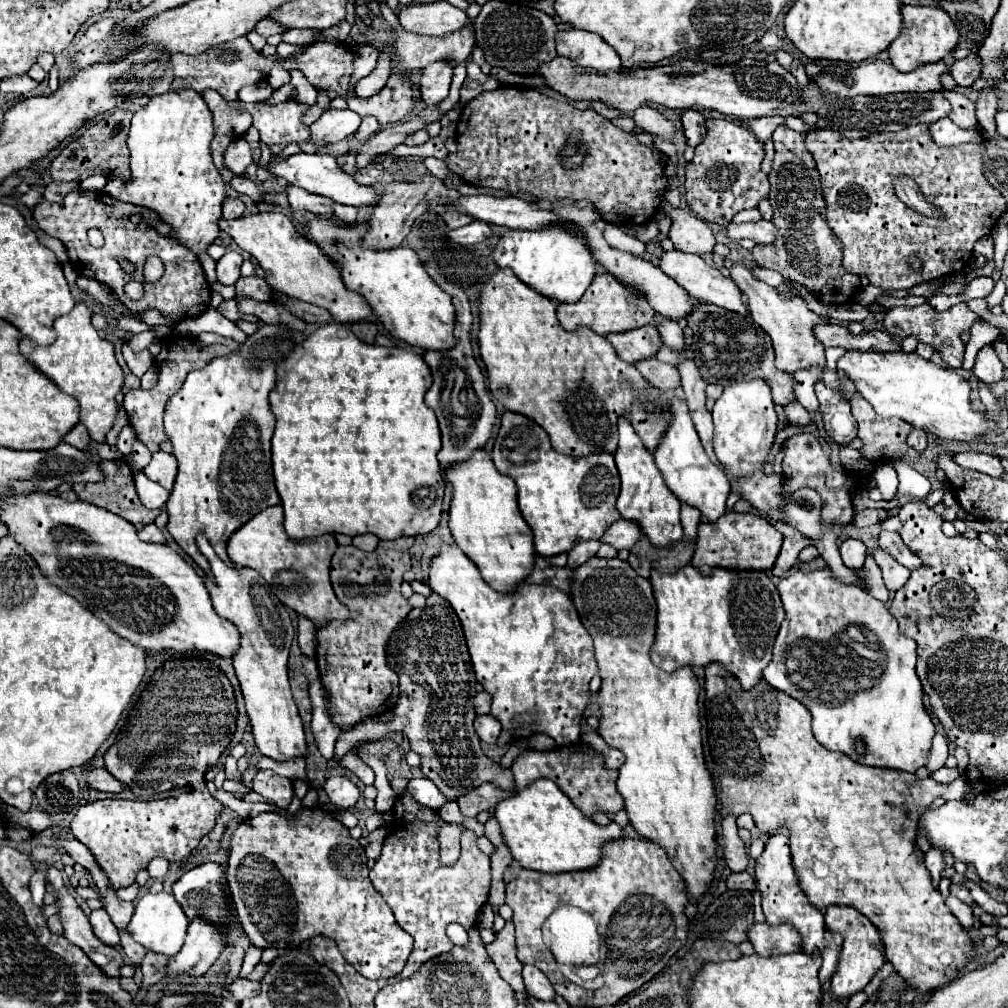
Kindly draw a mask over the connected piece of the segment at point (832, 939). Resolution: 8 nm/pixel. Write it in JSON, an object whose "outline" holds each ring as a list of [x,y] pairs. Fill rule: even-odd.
{"outline":[[[779,831],[773,835],[767,845],[763,855],[755,861],[755,875],[757,875],[757,887],[763,895],[763,913],[769,925],[779,925],[779,923],[789,923],[797,929],[801,935],[801,951],[803,953],[813,953],[821,951],[823,953],[823,967],[819,973],[821,985],[825,985],[837,971],[837,957],[835,955],[841,949],[843,939],[839,935],[831,935],[825,929],[823,923],[823,913],[815,907],[809,905],[809,901],[803,897],[803,891],[799,889],[799,883],[795,881],[795,871],[791,865],[791,855],[789,855],[789,837],[787,831]]]}

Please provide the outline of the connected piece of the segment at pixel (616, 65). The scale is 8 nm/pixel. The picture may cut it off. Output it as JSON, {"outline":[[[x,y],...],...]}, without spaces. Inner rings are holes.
{"outline":[[[583,29],[559,31],[557,37],[559,37],[557,53],[577,61],[577,65],[581,65],[583,69],[595,69],[597,73],[621,69],[619,55],[603,37]]]}

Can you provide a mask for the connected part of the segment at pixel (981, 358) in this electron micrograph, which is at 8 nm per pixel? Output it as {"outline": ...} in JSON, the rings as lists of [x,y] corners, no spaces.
{"outline":[[[985,345],[985,347],[977,353],[973,373],[975,373],[975,377],[981,379],[983,383],[993,383],[993,381],[1003,379],[1003,365],[1001,365],[1001,361],[999,361],[999,357],[995,355],[995,351],[993,351],[991,345]]]}

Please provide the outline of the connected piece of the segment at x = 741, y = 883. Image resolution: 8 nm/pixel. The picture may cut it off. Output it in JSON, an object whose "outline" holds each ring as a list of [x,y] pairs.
{"outline":[[[739,871],[739,873],[731,873],[727,877],[727,887],[729,889],[747,889],[747,891],[755,891],[755,881],[747,871]]]}

